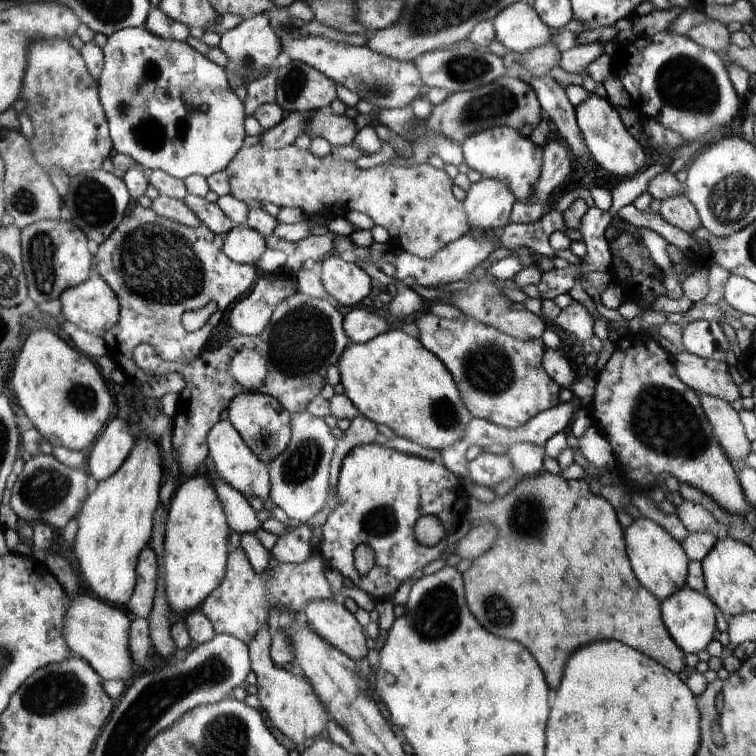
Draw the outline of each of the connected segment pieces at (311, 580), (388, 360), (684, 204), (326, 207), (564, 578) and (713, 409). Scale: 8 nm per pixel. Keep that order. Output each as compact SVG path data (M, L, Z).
M230 547L227 558L227 569L218 588L215 588L198 606L198 610L210 621L215 634L232 635L248 644L258 629L268 623L270 609L278 610L283 617L293 613L301 615L303 608L311 600L344 599L352 597L359 608L372 611L375 602L366 592L358 590L356 586L347 588L343 585L341 593L332 595L332 590L324 577L326 569L324 560L314 552L308 560L301 563L278 563L271 571L256 574L244 551Z
M388 329L361 345L350 343L341 354L336 366L341 374L339 390L348 396L359 410L359 414L376 424L386 424L396 436L440 452L465 437L473 416L466 408L454 379L435 354L432 354L417 338L404 333L402 329Z
M682 194L662 201L659 214L668 224L690 235L702 227L694 205Z
M295 144L281 149L265 149L257 145L242 147L236 156L225 168L230 183L230 195L221 196L216 203L220 210L235 224L246 225L249 208L243 200L258 200L258 202L270 202L279 208L301 208L302 212L311 218L313 214L329 212L333 204L340 202L344 205L345 213L357 210L372 218L375 224L384 226L390 233L390 243L397 251L406 251L419 256L424 260L432 258L440 249L444 249L448 243L468 235L467 216L463 201L458 201L452 195L453 180L445 173L438 163L427 161L411 166L402 164L377 165L368 170L360 170L356 162L337 162L331 154L324 159L314 157L309 149L300 150Z
M588 463L586 468L583 468L587 477L584 479L564 480L560 474L555 475L548 471L542 470L536 476L530 476L530 478L521 479L515 488L509 492L504 498L496 497L492 503L484 503L476 499L475 497L469 497L467 500L467 512L466 519L468 521L486 522L490 521L498 529L499 535L494 541L494 546L485 552L484 555L475 558L471 567L462 573L463 585L465 588L465 599L470 609L470 612L476 617L476 620L486 628L490 630L494 636L500 636L500 638L510 638L510 640L516 640L520 644L526 646L526 650L530 650L530 654L534 656L534 660L540 664L544 676L546 676L546 682L552 690L556 690L560 686L560 680L562 680L562 672L564 672L564 664L566 660L574 654L574 650L578 650L580 646L586 646L586 644L592 644L592 642L600 642L600 640L614 640L619 643L628 645L629 647L640 650L642 654L654 659L658 664L665 666L668 670L671 670L674 674L680 674L680 672L686 671L685 654L676 646L676 643L672 640L669 632L666 630L661 617L661 601L659 601L642 583L634 576L629 558L627 557L624 529L620 526L618 520L616 520L616 511L610 505L610 503L601 496L597 496L590 491L588 477L596 478L605 472L602 469L597 468L592 463Z
M697 393L704 414L714 431L716 442L731 462L745 460L750 454L751 442L746 436L738 411L729 402Z

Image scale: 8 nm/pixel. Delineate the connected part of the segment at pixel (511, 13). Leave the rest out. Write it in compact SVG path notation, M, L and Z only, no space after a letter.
M518 1L500 11L492 20L495 39L515 55L541 47L552 38L560 52L576 47L576 35L567 28L550 30L526 2Z

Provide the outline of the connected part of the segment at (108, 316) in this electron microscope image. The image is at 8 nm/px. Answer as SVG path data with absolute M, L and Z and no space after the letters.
M100 274L66 289L59 296L62 320L74 323L87 333L110 330L119 319L119 300Z

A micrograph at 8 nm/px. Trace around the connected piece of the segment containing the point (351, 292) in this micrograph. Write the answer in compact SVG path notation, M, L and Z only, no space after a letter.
M337 253L331 254L322 262L322 274L320 276L327 294L344 306L351 306L352 308L373 293L371 278L366 271L357 266L356 263L344 261Z

